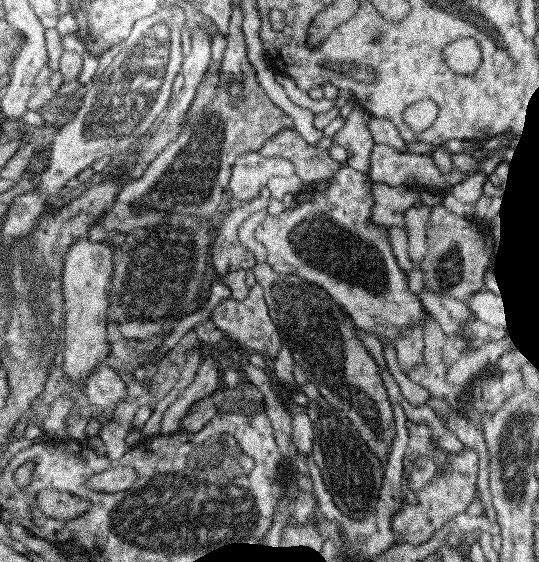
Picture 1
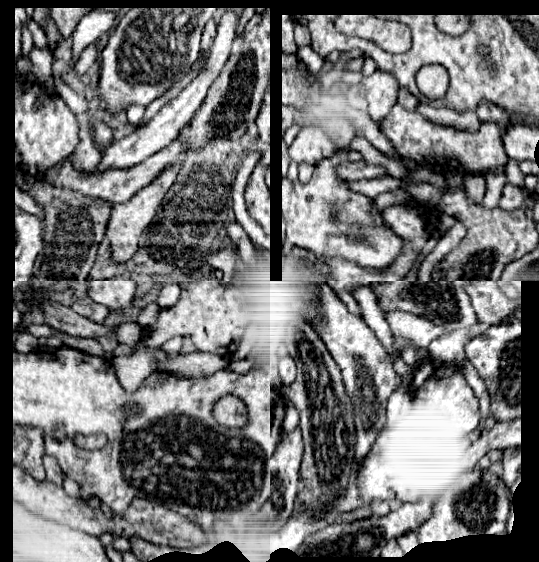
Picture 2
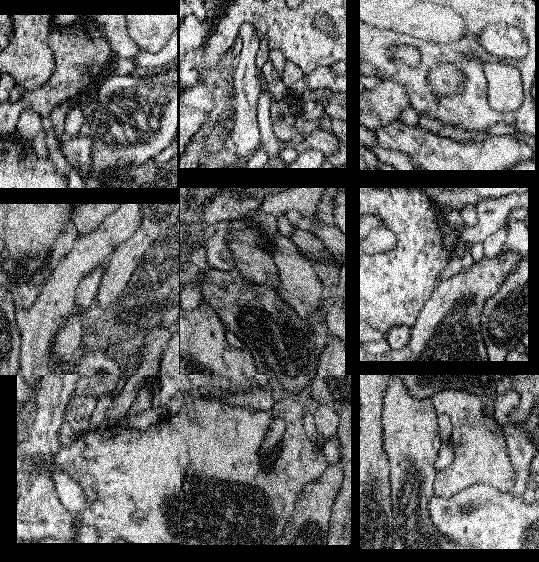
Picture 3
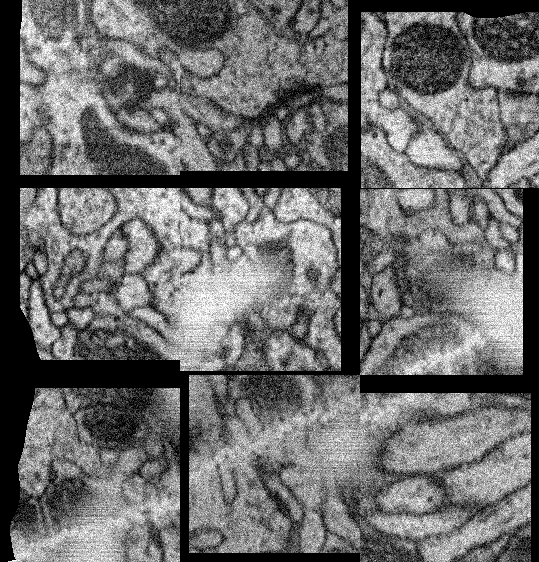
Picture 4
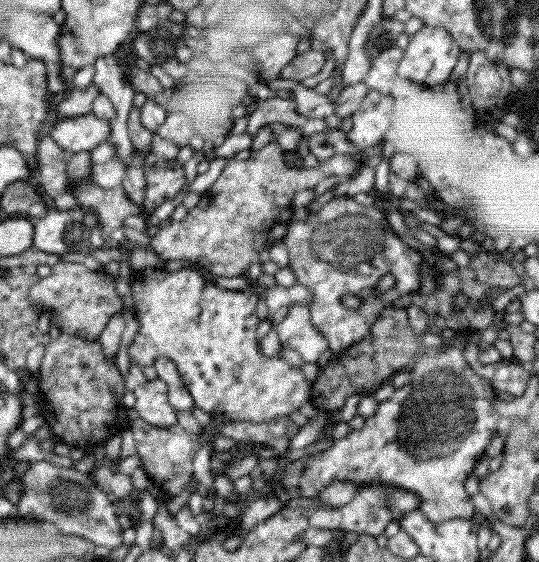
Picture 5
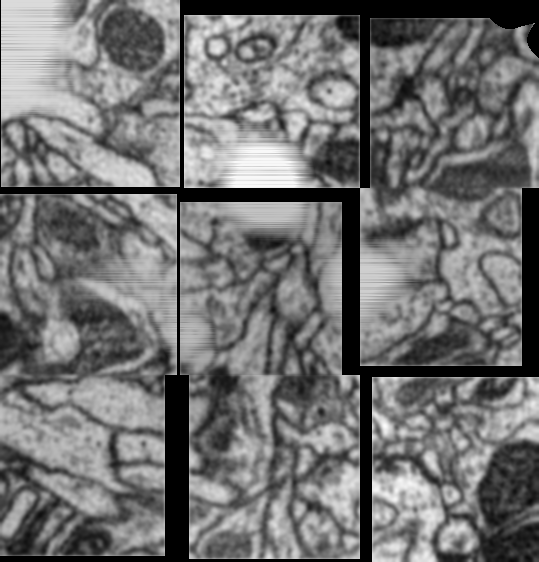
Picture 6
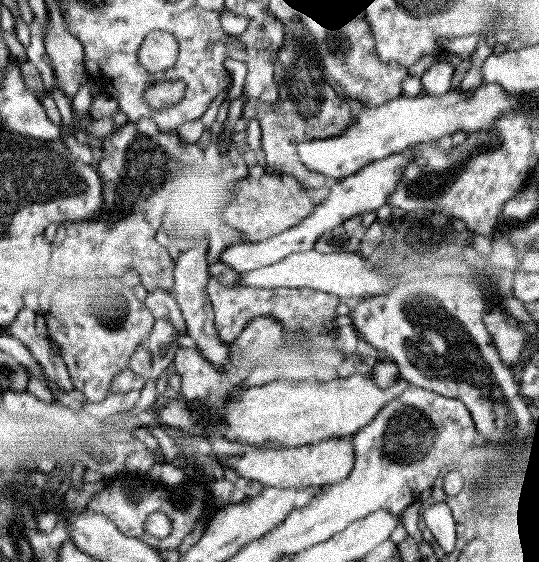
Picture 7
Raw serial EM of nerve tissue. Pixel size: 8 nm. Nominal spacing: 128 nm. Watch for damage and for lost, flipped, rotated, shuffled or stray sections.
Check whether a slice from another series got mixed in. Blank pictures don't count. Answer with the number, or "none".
5

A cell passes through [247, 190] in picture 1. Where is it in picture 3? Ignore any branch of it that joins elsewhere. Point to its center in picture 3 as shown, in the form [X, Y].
[248, 86]

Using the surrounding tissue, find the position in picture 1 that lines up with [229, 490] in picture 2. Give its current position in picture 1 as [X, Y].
[230, 532]

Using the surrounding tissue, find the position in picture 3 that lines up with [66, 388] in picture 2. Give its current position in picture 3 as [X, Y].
[88, 464]

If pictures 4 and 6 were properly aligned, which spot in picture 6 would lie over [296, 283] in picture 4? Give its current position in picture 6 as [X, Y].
[233, 278]

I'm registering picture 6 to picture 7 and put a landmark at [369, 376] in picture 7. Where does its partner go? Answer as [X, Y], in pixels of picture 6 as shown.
[112, 380]

